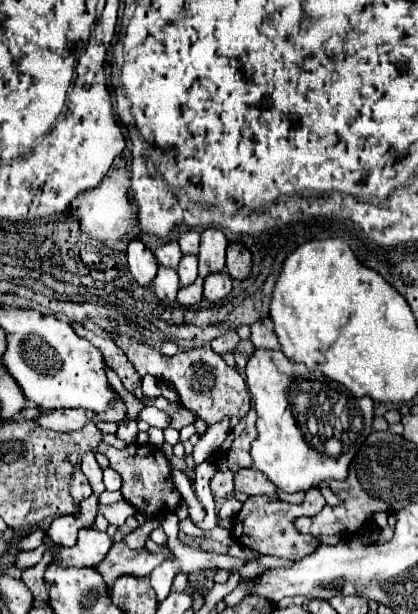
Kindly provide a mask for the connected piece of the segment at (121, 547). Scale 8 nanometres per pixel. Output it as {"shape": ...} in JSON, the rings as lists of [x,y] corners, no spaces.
{"shape":[[[124,541],[112,545],[108,555],[94,565],[94,571],[98,571],[106,583],[108,589],[112,589],[114,581],[124,575],[144,577],[152,569],[156,569],[164,561],[164,555],[160,553],[148,553],[148,551],[132,551],[126,547]]]}

